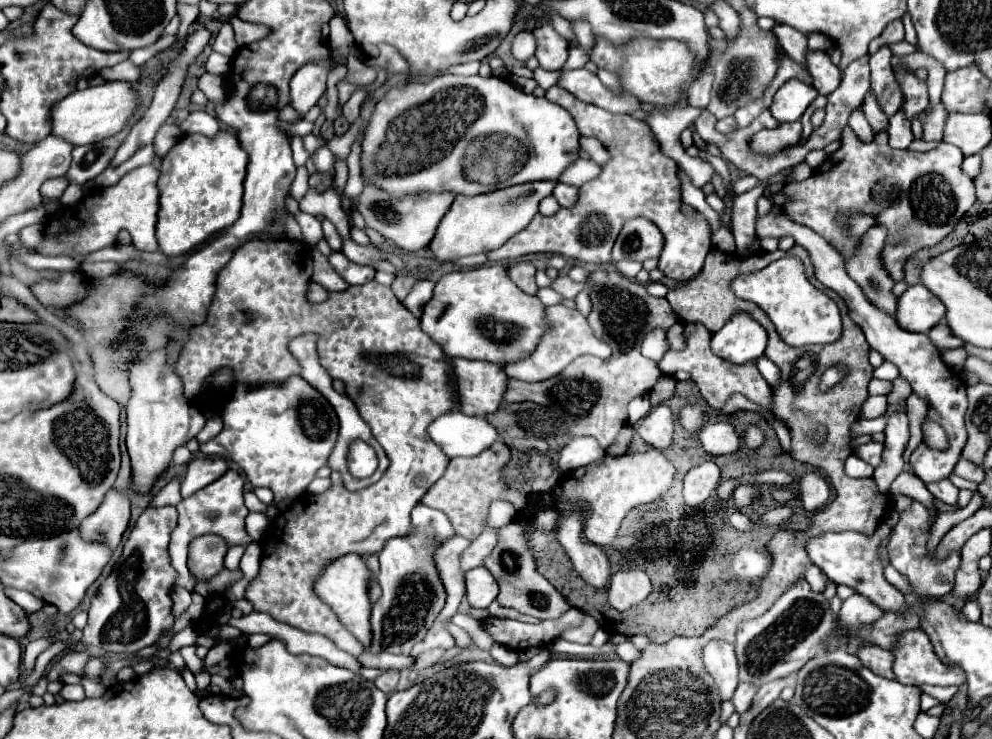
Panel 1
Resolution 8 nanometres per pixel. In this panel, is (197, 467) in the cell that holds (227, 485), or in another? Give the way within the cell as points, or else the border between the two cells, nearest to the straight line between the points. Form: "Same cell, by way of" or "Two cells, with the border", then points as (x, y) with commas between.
Two cells, with the border (183, 499), (191, 496), (200, 488), (205, 488), (208, 484), (212, 484), (214, 480), (221, 478), (229, 469)

